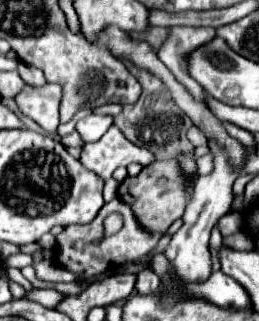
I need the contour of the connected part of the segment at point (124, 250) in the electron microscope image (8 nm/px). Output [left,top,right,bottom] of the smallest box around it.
[57,199,165,277]

